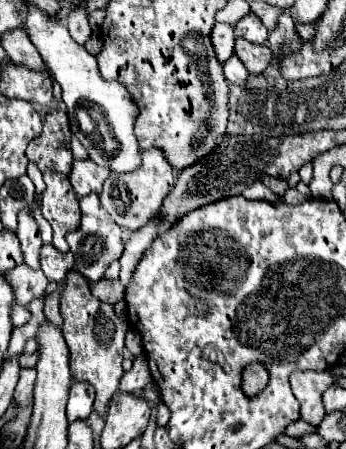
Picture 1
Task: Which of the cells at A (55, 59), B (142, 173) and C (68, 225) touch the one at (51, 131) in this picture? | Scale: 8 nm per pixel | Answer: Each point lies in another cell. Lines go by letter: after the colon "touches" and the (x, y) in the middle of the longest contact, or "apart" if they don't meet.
A: touches (69, 122)
B: apart
C: touches (56, 171)

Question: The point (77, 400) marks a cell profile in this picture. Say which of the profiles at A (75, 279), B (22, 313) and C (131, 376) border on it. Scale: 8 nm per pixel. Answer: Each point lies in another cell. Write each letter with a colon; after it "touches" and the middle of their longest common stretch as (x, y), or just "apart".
A: touches (92, 386)
B: apart
C: apart

